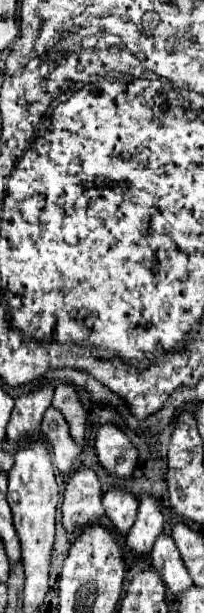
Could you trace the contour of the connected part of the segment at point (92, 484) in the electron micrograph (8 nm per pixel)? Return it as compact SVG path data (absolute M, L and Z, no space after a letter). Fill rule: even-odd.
M88 467L72 471L66 479L62 501L64 527L68 531L76 531L102 517L102 483L98 481L98 475Z

